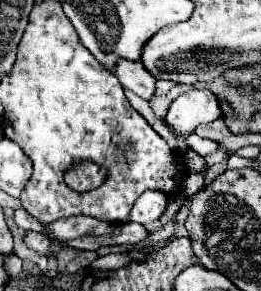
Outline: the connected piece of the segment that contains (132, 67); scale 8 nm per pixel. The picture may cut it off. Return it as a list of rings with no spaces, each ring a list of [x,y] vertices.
[[[120,60],[114,68],[120,84],[144,100],[150,100],[156,90],[156,78],[144,68],[142,62]]]

